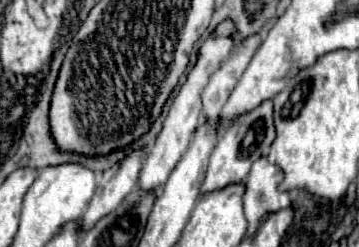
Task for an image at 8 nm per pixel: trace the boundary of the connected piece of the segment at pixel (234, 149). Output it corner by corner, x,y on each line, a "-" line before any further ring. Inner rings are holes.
269,102
263,104
263,110
249,112
247,116
241,116
241,118
239,118
235,124
231,124
231,128
227,128
227,130
219,136
219,140
215,142
215,148
213,148
213,152
211,152
211,158
209,158
205,182
203,182
203,186
201,186
201,194
199,194
199,196
205,196
205,194
209,194
209,192
213,192
213,190
221,190
221,188
231,186
231,184
243,184
245,178
247,178
247,172
249,172
251,164
253,164
257,158
267,156
273,138
275,138
275,128
273,128
273,120
271,120
271,104
269,104
-
255,120
263,120
263,122
265,122
265,142
253,142
253,144
255,144
253,150
245,152
245,150
243,150
243,140
245,140
245,136
249,134
249,130
253,128
251,124
253,124

